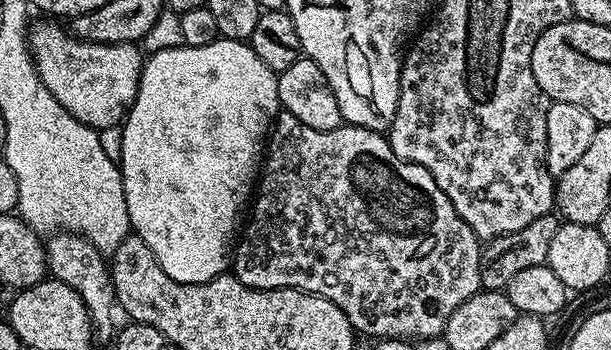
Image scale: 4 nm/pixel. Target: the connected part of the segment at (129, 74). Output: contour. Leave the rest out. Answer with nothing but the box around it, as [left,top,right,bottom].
[29,18,144,130]

